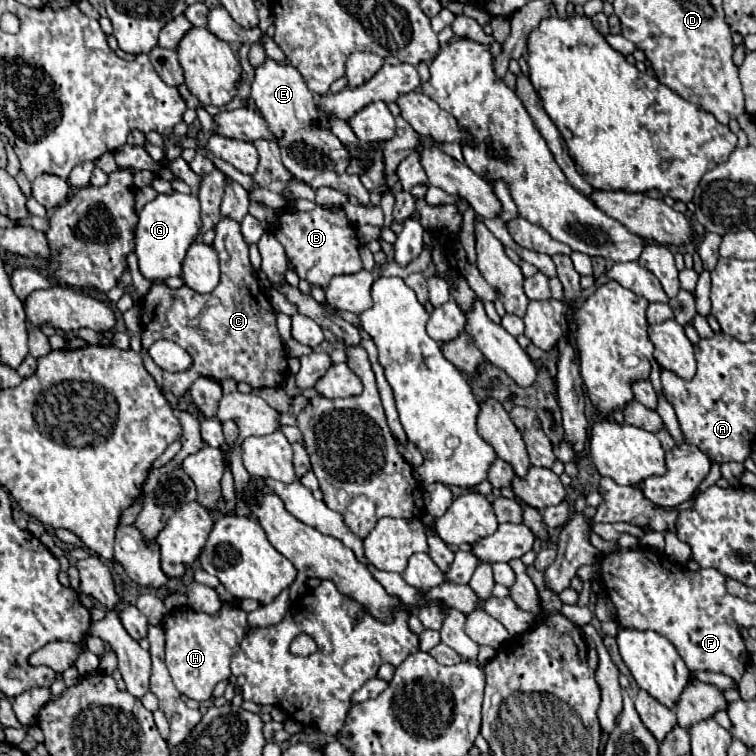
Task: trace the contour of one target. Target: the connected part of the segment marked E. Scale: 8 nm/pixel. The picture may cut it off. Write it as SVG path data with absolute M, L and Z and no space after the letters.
M265 60L265 64L255 70L251 100L259 108L273 136L277 136L281 162L293 178L303 180L315 190L321 186L331 186L343 194L355 196L363 206L369 204L369 192L363 188L359 176L347 172L347 150L343 148L339 138L331 134L331 130L319 124L321 112L315 104L315 98L307 88L303 76L293 66L281 66L275 64L275 60Z

